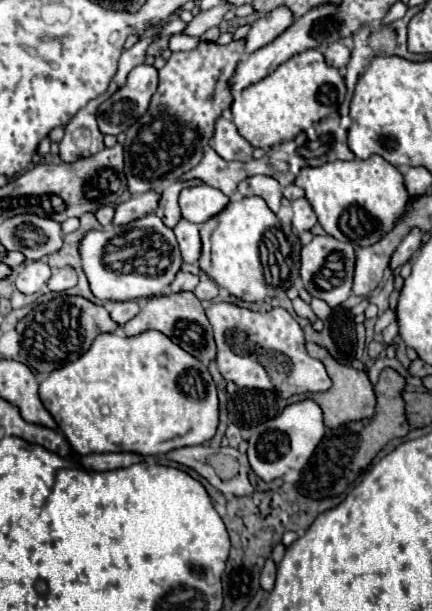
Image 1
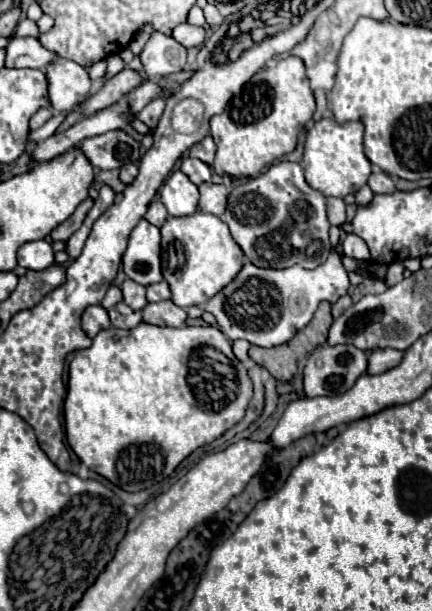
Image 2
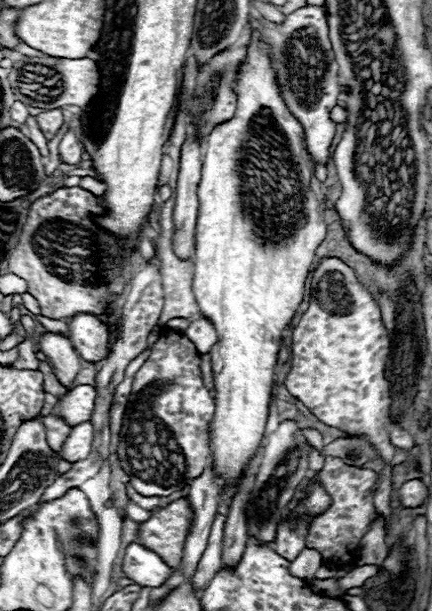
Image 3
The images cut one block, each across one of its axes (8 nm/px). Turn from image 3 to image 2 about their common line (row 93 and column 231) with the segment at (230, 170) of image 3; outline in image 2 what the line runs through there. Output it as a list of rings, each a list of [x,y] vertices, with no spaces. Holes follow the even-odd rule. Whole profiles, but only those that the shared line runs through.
[[[198,210],[190,216],[180,216],[180,218],[170,216],[160,230],[162,230],[162,276],[172,290],[172,302],[180,308],[188,308],[194,304],[202,306],[208,298],[212,298],[226,284],[230,284],[242,268],[244,254],[242,254],[240,246],[234,242],[228,226],[214,214],[206,214],[206,212]]]

